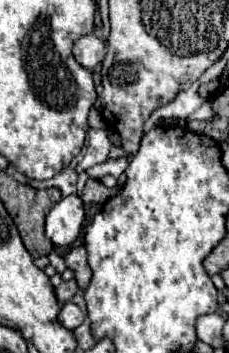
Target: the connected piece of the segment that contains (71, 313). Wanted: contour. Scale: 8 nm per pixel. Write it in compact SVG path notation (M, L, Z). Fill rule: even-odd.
M64 302L64 304L62 304L62 310L60 310L60 314L58 314L58 320L60 320L60 324L62 324L64 328L74 330L74 328L78 328L78 326L82 324L84 312L82 312L74 302Z

